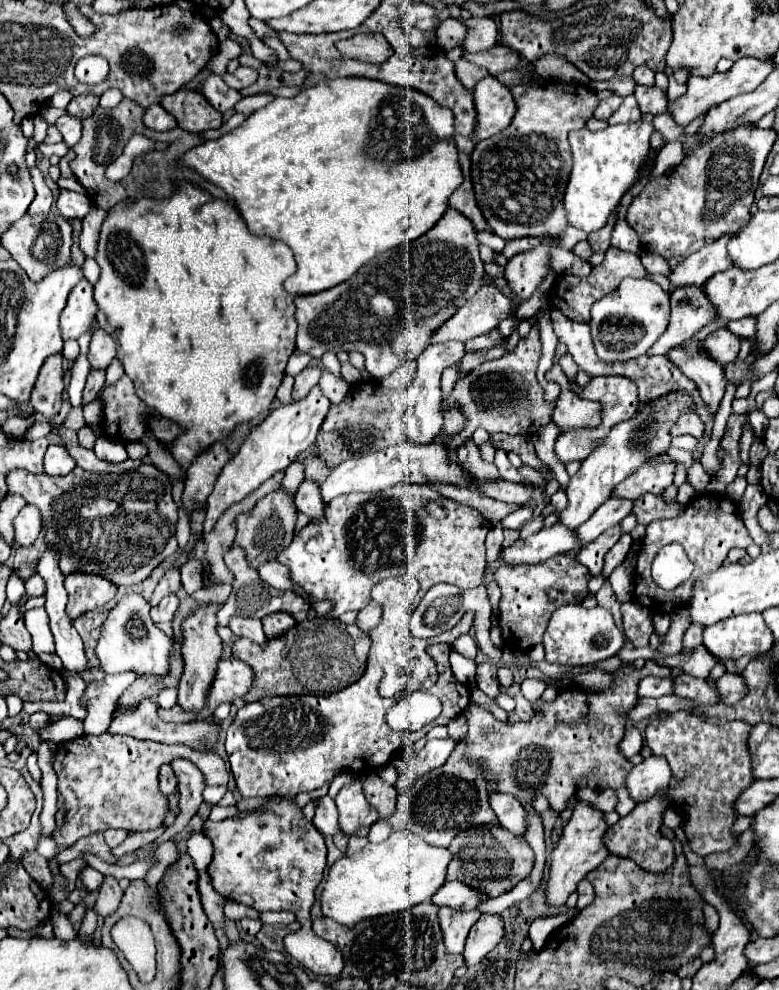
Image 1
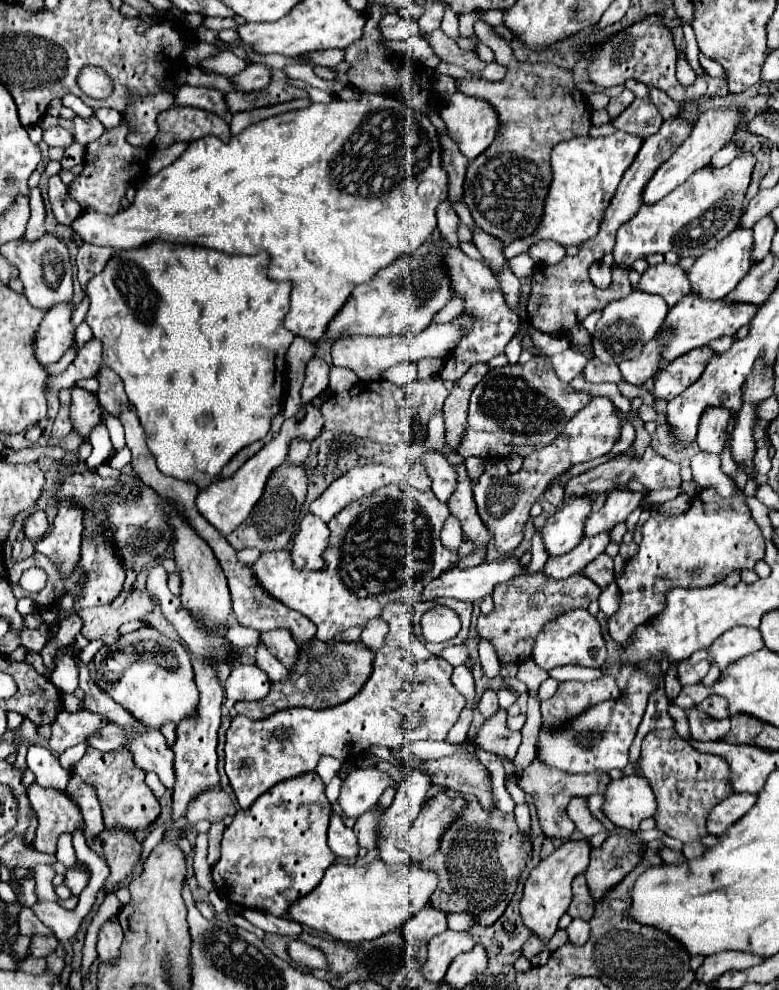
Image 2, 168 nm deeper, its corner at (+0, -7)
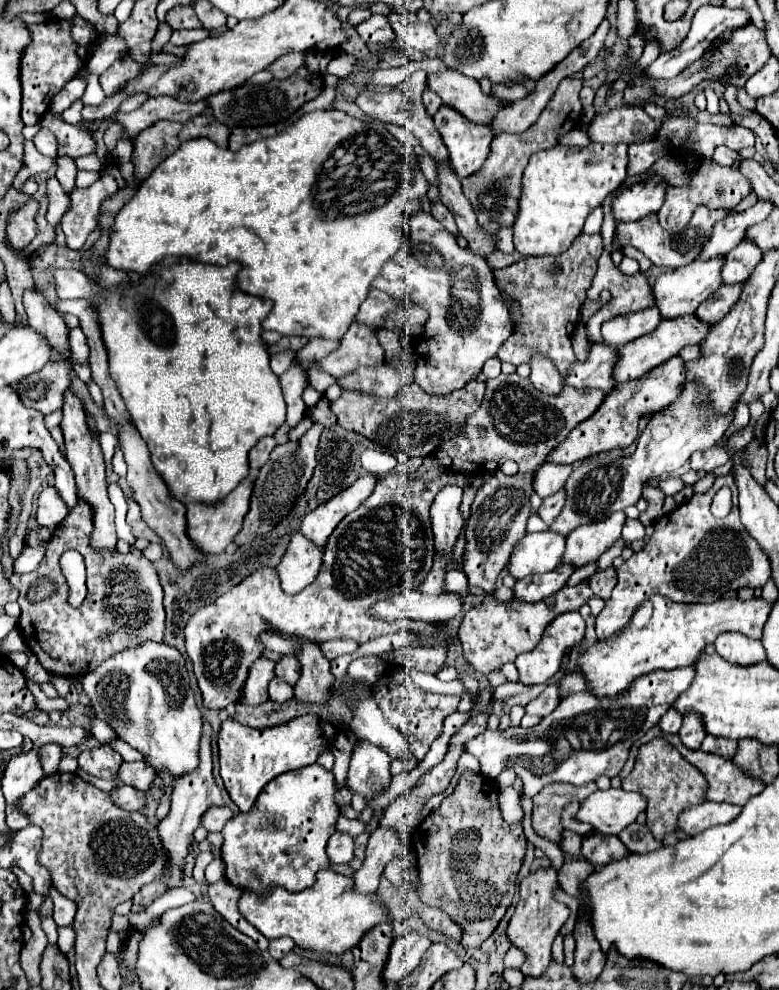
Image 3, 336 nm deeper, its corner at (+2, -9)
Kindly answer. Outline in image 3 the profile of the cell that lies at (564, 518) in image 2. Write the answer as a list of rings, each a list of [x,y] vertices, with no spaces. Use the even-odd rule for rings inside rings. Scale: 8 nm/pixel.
[[[526,533],[512,549],[506,571],[514,577],[548,573],[560,565],[566,539],[560,533]]]

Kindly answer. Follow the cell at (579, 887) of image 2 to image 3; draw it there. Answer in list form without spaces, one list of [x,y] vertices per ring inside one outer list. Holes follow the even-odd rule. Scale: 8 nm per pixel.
[[[572,859],[572,861],[566,861],[560,869],[558,869],[558,883],[560,887],[572,895],[572,897],[578,897],[578,887],[580,883],[594,871],[594,865],[588,863],[586,859]]]

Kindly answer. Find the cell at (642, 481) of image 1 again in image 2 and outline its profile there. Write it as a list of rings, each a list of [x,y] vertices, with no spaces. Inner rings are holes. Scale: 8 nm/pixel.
[[[614,489],[614,491],[610,491],[606,495],[606,499],[604,499],[604,505],[588,517],[586,527],[584,527],[584,535],[586,537],[596,535],[600,531],[612,529],[620,521],[626,521],[626,517],[640,503],[644,503],[646,497],[648,495],[638,493],[638,491],[632,491],[632,489]]]

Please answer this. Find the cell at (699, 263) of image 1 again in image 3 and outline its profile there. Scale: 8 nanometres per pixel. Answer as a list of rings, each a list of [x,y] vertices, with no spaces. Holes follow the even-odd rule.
[[[647,171],[638,176],[626,177],[620,187],[614,193],[611,193],[610,197],[604,201],[604,225],[602,225],[602,231],[600,231],[602,241],[604,241],[604,251],[602,251],[602,255],[600,255],[600,259],[598,259],[598,273],[596,273],[594,281],[592,281],[592,287],[604,287],[604,289],[608,289],[608,291],[612,293],[612,299],[610,299],[608,305],[604,305],[604,307],[602,307],[602,309],[586,323],[586,335],[588,335],[588,341],[590,341],[590,343],[602,343],[600,327],[602,327],[602,323],[606,323],[608,319],[618,317],[618,315],[624,315],[624,313],[634,313],[634,311],[640,311],[640,309],[646,309],[646,307],[652,307],[652,303],[654,303],[652,287],[648,285],[646,277],[644,277],[642,273],[636,273],[636,275],[624,275],[624,273],[620,273],[620,269],[616,269],[616,265],[614,265],[612,259],[610,259],[612,237],[614,237],[614,231],[616,231],[616,223],[614,223],[614,219],[612,219],[610,203],[612,203],[622,191],[626,190],[634,183],[642,181],[642,179],[646,177],[646,173]]]

